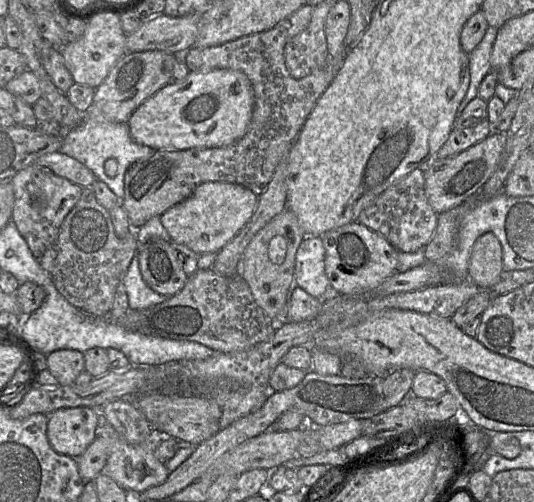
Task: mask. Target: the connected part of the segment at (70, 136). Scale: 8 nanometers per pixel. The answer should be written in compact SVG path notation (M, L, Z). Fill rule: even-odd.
M128 121L114 129L104 129L103 127L89 127L82 125L71 130L65 130L62 145L58 152L70 156L89 168L96 178L103 181L117 195L119 199L124 197L124 178L128 168L136 162L144 161L153 156L155 149L136 143L131 135ZM108 159L115 159L118 163L117 174L114 177L106 175L104 170L105 162Z

